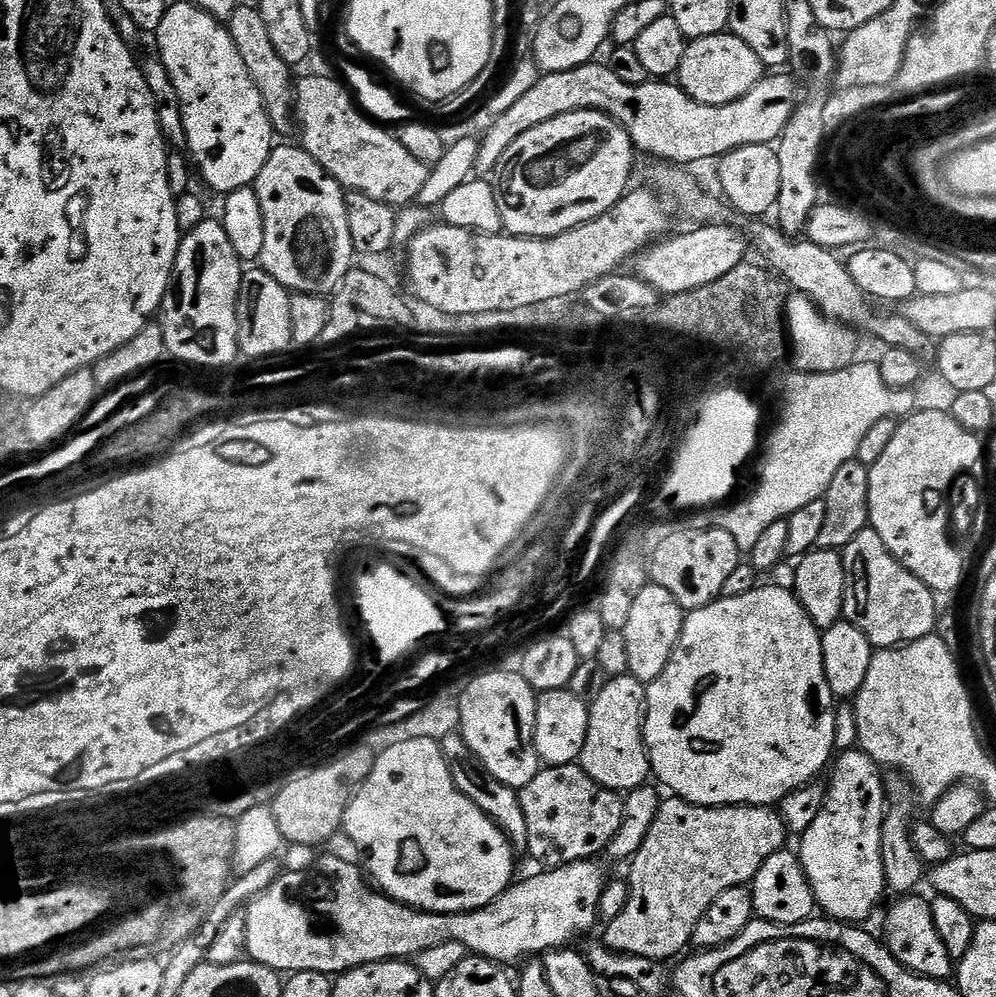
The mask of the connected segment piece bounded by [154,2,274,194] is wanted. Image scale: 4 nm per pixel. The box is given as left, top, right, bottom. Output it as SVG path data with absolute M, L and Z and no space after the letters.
M172 2L156 28L154 39L156 48L160 51L157 52L158 58L166 66L166 74L170 74L174 90L178 90L182 122L186 126L188 139L187 151L195 167L200 167L205 182L214 191L220 192L219 194L255 185L258 174L262 174L262 166L266 166L266 158L270 158L272 153L274 129L264 109L262 98L246 70L246 62L242 62L242 54L238 54L238 46L234 46L227 27L190 2Z

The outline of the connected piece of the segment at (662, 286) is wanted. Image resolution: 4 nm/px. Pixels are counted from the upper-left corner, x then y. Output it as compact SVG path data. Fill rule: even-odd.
M705 224L693 227L691 229L693 232L684 232L681 236L670 237L671 235L669 235L667 238L657 239L643 252L636 253L634 257L635 275L640 276L650 286L654 286L657 293L663 294L665 297L677 296L702 286L710 286L710 282L718 282L718 278L722 278L722 274L730 274L730 270L734 270L734 266L745 263L744 244L746 248L746 240L741 233L740 237L734 229L732 224Z

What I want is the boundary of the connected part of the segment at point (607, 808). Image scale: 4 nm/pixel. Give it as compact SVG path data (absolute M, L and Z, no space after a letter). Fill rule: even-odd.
M579 763L566 766L544 766L524 788L519 789L522 802L522 815L526 817L526 834L528 835L527 855L530 854L540 863L541 869L557 868L570 862L590 860L607 849L610 838L618 832L618 826L624 821L624 796L604 788Z

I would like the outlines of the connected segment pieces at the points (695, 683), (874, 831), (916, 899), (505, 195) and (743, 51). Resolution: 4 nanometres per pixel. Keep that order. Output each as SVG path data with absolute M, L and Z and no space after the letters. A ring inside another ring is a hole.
M757 586L751 588L746 594L741 596L724 596L719 600L702 606L698 610L687 613L682 626L682 634L678 638L678 642L674 646L674 654L670 654L670 662L666 662L666 670L662 670L662 674L658 674L656 680L651 681L646 688L646 707L644 709L644 747L648 750L648 761L652 764L651 775L656 776L669 788L673 797L686 800L690 804L701 804L704 808L723 808L725 806L743 806L745 804L754 804L757 806L776 806L779 805L782 798L786 798L786 794L790 794L794 790L798 790L803 784L813 783L817 779L816 776L820 771L829 767L830 761L833 759L834 751L832 747L836 744L836 704L837 697L833 696L830 690L830 682L826 682L826 670L824 669L824 659L822 658L822 642L820 641L822 632L816 627L816 623L806 614L806 610L800 605L800 600L796 597L795 591L784 588L763 588Z
M852 746L849 752L835 757L831 765L832 781L827 781L826 795L822 814L810 822L808 829L799 837L798 855L804 868L806 878L812 887L819 911L833 920L843 920L853 926L864 919L876 908L876 903L886 896L884 867L882 866L882 826L886 811L886 776L881 765L873 760L859 747Z
M904 894L888 912L884 920L883 943L887 944L890 954L903 968L909 968L917 976L925 976L931 980L951 981L954 976L954 961L946 950L938 929L934 927L932 905L920 894Z
M578 110L570 114L558 114L558 118L550 118L550 122L542 122L542 126L534 126L530 130L526 130L526 134L522 134L522 138L514 138L514 142L510 142L510 150L506 150L506 154L502 154L494 173L498 211L502 214L504 232L509 236L532 236L536 240L541 240L557 236L566 230L574 230L586 222L598 219L599 216L610 211L624 197L624 193L629 191L628 179L632 176L632 156L634 157L634 149L631 138L626 134L624 127L617 120L611 120L605 112Z
M725 30L698 38L685 47L678 83L690 98L706 106L722 106L750 94L750 90L754 90L756 83L764 79L765 75L766 69L758 54L754 54L754 50L750 50L742 38L738 38L731 30Z

